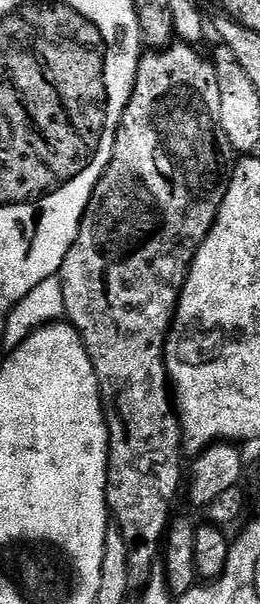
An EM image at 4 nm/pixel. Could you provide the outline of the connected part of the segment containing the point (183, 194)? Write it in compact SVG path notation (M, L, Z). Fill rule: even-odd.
M170 44L164 50L149 50L142 53L141 63L137 69L137 82L131 92L131 100L121 117L117 129L117 139L111 152L111 160L99 180L95 184L95 192L85 209L79 232L75 236L75 244L71 244L71 252L61 265L59 275L63 284L63 304L65 318L69 325L81 333L87 352L91 356L91 364L95 368L95 376L99 380L101 403L105 409L105 423L109 429L109 471L107 472L107 504L111 511L112 521L119 528L123 540L127 544L127 564L129 565L129 580L134 587L144 587L149 575L153 573L163 550L163 539L171 521L169 502L177 498L177 489L183 486L183 443L181 441L181 420L177 416L174 399L171 397L169 373L165 370L165 339L169 337L169 329L173 326L173 317L177 314L177 302L181 298L181 289L189 275L189 266L193 257L199 252L203 240L211 232L215 220L219 216L219 208L223 204L223 196L229 187L229 175L235 162L233 145L227 140L227 132L219 124L219 84L217 83L217 68L200 54L193 44Z

